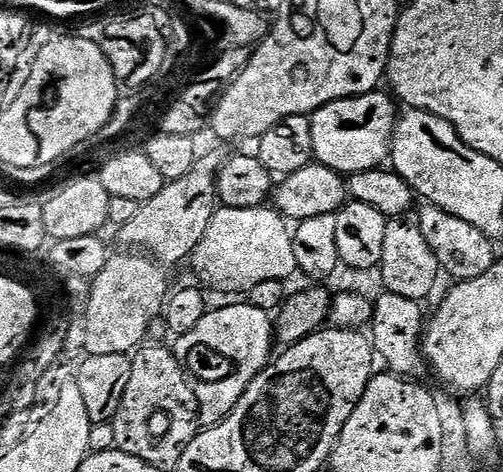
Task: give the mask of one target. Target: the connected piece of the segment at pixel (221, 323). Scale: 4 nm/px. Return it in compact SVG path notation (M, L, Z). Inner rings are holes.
M238 300L235 306L222 306L219 310L214 308L207 309L204 320L200 320L200 324L196 324L196 328L192 328L192 332L181 335L177 339L178 343L173 343L172 349L179 359L184 360L185 369L188 371L191 379L197 380L193 383L194 395L198 397L198 417L203 427L209 428L217 426L223 422L229 414L234 411L236 404L244 396L244 392L250 386L250 381L257 376L260 371L265 370L271 361L270 354L270 338L275 337L276 330L272 325L272 318L269 313L255 306L251 306L249 301ZM219 358L222 362L231 362L234 365L234 371L226 374L223 378L217 378L218 370L214 367L214 361Z

